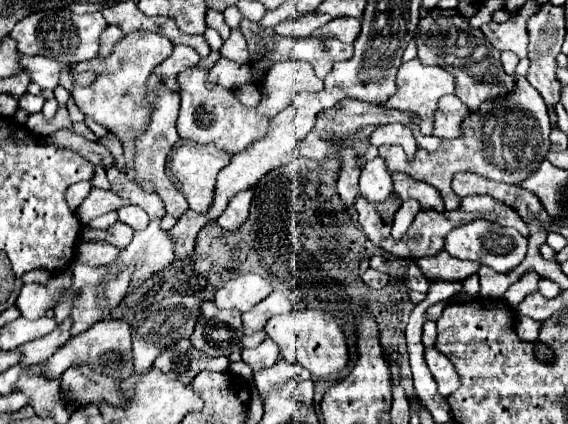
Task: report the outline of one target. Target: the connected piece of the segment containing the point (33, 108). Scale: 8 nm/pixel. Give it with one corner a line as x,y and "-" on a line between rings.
26,92
26,96
20,98
20,108
24,108
28,114
36,114
42,110
42,104
44,104
44,98
42,96
34,96
30,92

